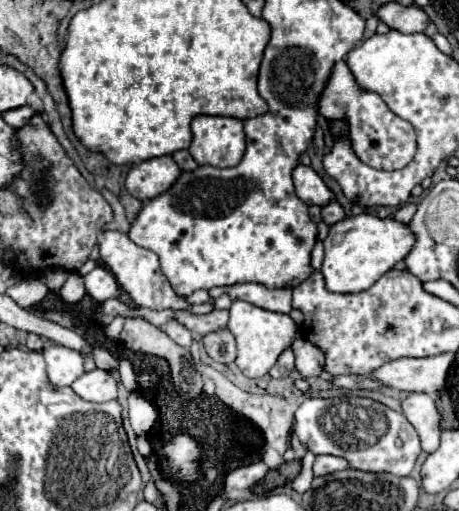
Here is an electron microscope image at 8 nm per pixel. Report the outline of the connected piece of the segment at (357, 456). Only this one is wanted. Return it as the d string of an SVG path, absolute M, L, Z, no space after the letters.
M335 397L335 399L305 399L295 411L295 435L305 445L305 449L315 455L337 455L349 459L349 465L359 471L389 471L393 475L409 475L415 467L415 461L421 453L419 437L413 425L405 419L403 413L397 413L385 407L379 401L365 397Z

